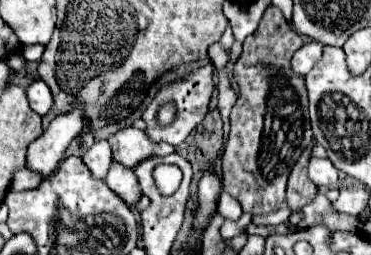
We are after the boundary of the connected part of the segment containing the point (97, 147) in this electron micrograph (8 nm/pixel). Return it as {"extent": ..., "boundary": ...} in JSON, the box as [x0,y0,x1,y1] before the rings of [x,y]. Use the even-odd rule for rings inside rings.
{"extent":[83,141,111,179],"boundary":[[[97,141],[83,157],[83,163],[91,171],[93,179],[105,179],[107,171],[111,167],[111,147],[107,141]]]}

